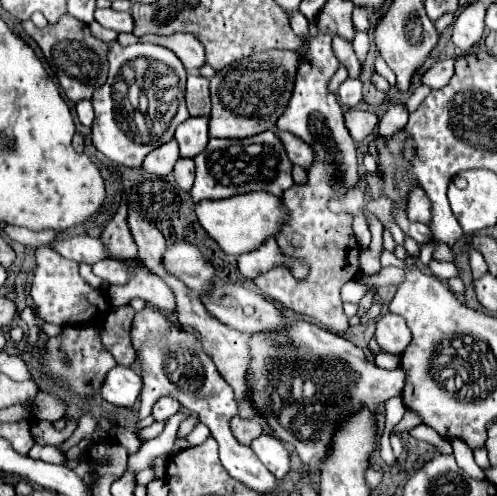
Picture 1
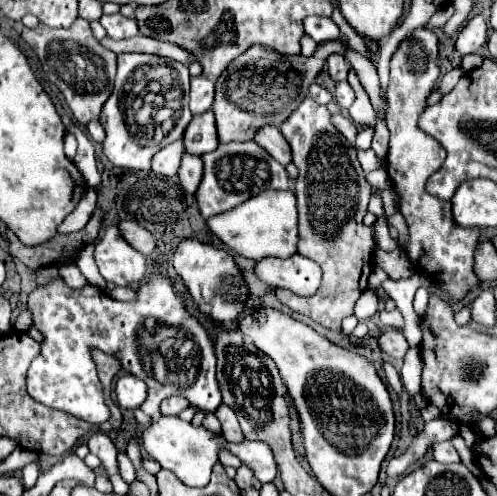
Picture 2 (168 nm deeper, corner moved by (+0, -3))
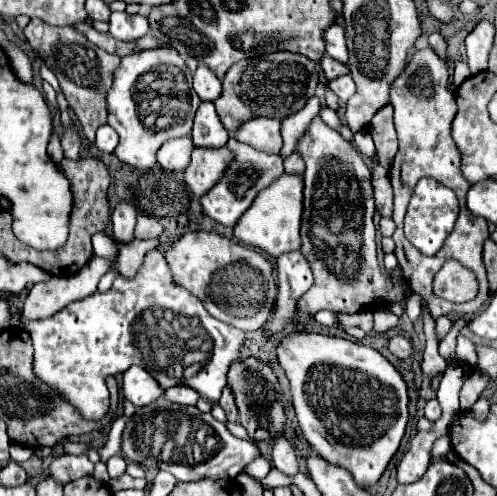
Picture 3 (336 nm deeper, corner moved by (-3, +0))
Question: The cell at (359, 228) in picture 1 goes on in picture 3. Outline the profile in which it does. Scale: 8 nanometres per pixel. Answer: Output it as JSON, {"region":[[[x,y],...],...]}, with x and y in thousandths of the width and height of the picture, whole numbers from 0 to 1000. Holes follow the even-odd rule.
{"region":[[[722,266],[718,270],[722,278],[714,278],[714,294],[718,294],[718,302],[730,310],[730,315],[738,315],[738,319],[746,319],[746,315],[755,315],[755,294],[751,294],[751,278],[734,278],[738,270],[734,266]]]}

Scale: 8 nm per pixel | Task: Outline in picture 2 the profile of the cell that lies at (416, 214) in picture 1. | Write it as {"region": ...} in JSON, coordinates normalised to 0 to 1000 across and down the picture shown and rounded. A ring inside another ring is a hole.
{"region":[[[837,58],[837,75],[829,75],[825,87],[809,87],[785,123],[785,167],[777,179],[785,300],[777,317],[777,345],[785,353],[789,381],[801,393],[801,421],[821,454],[821,490],[809,506],[817,510],[829,542],[869,558],[877,583],[897,607],[930,607],[966,575],[954,550],[954,502],[966,482],[966,462],[930,462],[918,454],[909,438],[909,409],[857,385],[857,365],[897,321],[893,296],[841,256],[841,236],[857,220],[857,200],[873,183],[881,155],[881,75],[861,58]],[[845,433],[853,433],[853,450],[837,450]]]}

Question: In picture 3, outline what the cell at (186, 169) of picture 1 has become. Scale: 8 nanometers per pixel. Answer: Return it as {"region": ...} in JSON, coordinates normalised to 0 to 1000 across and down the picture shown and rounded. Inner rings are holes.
{"region":[[[392,298],[384,331],[372,339],[372,367],[392,395],[408,395],[421,379],[437,371],[465,323],[457,298]]]}

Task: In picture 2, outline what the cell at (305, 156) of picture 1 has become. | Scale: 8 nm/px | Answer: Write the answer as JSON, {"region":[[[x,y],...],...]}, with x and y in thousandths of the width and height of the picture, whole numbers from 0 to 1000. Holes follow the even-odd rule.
{"region":[[[523,256],[523,264],[515,264],[511,288],[519,288],[527,300],[535,300],[559,329],[579,333],[588,325],[588,304],[579,296],[579,284],[571,280],[571,272],[563,268],[559,256]]]}

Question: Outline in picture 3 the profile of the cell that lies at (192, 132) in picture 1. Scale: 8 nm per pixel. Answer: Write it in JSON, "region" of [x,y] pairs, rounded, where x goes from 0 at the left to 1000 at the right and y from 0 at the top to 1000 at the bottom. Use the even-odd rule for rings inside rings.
{"region":[[[404,206],[388,250],[388,290],[412,298],[449,298],[457,278],[461,266],[449,258],[429,206]]]}

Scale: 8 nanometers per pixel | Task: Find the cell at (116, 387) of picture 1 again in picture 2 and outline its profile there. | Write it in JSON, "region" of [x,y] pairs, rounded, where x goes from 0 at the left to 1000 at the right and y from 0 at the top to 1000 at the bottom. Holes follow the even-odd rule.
{"region":[[[245,756],[233,772],[233,800],[245,825],[278,825],[294,804],[294,776],[270,756]]]}

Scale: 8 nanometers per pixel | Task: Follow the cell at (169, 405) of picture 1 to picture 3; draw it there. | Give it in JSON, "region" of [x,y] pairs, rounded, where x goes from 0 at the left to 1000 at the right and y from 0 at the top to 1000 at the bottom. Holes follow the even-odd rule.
{"region":[[[352,778],[332,786],[332,802],[352,810],[352,815],[368,815],[368,819],[388,819],[400,802],[400,794],[388,782],[372,782],[372,778]]]}

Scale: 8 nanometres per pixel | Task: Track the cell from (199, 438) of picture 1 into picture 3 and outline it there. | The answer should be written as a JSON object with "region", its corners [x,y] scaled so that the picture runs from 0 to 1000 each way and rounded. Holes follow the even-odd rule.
{"region":[[[523,919],[509,927],[509,931],[499,935],[491,944],[491,952],[495,952],[497,956],[501,956],[503,960],[517,968],[527,968],[543,952],[543,946],[545,946],[543,931],[529,919]]]}

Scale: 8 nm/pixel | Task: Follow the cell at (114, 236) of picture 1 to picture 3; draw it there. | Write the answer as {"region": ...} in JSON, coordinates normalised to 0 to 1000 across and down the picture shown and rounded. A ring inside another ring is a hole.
{"region":[[[276,435],[276,456],[272,456],[272,480],[280,484],[300,484],[300,480],[320,480],[328,468],[324,452],[304,440],[304,435]]]}

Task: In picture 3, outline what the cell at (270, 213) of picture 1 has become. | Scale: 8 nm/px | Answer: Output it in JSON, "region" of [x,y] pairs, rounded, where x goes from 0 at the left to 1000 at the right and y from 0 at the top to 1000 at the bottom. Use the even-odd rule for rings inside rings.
{"region":[[[569,351],[561,363],[553,363],[545,375],[521,387],[513,399],[513,411],[497,419],[497,427],[481,440],[481,452],[473,452],[469,472],[473,480],[493,492],[521,500],[545,520],[557,520],[573,508],[602,504],[602,460],[606,460],[606,427],[610,427],[610,359],[594,351]]]}

